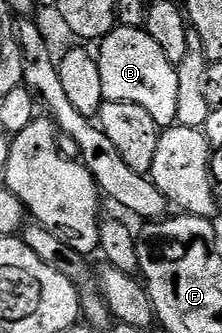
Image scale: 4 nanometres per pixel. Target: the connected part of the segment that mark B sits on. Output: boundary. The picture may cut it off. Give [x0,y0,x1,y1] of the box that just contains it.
[97,25,179,128]

